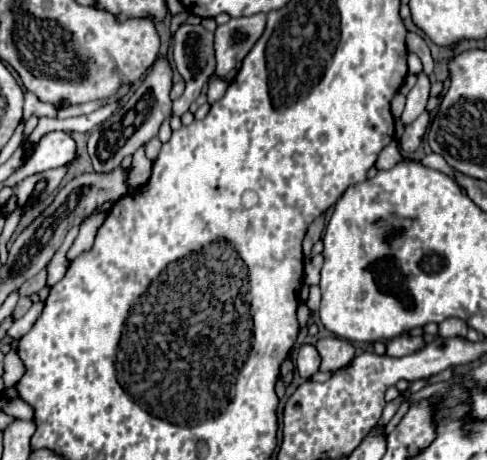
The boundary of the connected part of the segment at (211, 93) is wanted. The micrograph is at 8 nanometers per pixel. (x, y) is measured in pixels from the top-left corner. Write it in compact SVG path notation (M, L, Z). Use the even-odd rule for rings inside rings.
M213 77L211 85L209 85L209 91L207 91L209 103L215 103L217 99L221 99L223 93L225 93L225 89L227 89L227 83L223 83L219 77Z

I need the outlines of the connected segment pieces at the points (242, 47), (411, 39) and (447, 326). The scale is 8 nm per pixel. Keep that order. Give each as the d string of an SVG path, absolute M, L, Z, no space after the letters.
M257 13L251 17L229 19L225 25L219 25L215 31L215 57L217 57L217 73L225 77L231 69L235 69L237 61L241 61L251 47L257 43L265 29L267 15Z
M408 32L406 46L408 52L418 55L423 64L423 72L429 76L433 72L435 63L425 40L415 32Z
M451 317L451 319L445 319L443 323L439 323L439 335L441 337L457 337L457 335L465 337L467 331L469 331L469 325L457 317Z

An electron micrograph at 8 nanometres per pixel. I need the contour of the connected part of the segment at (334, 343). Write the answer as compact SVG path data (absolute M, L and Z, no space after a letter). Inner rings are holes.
M325 337L315 343L321 355L321 371L335 371L347 365L355 357L355 349L349 341L339 337Z

